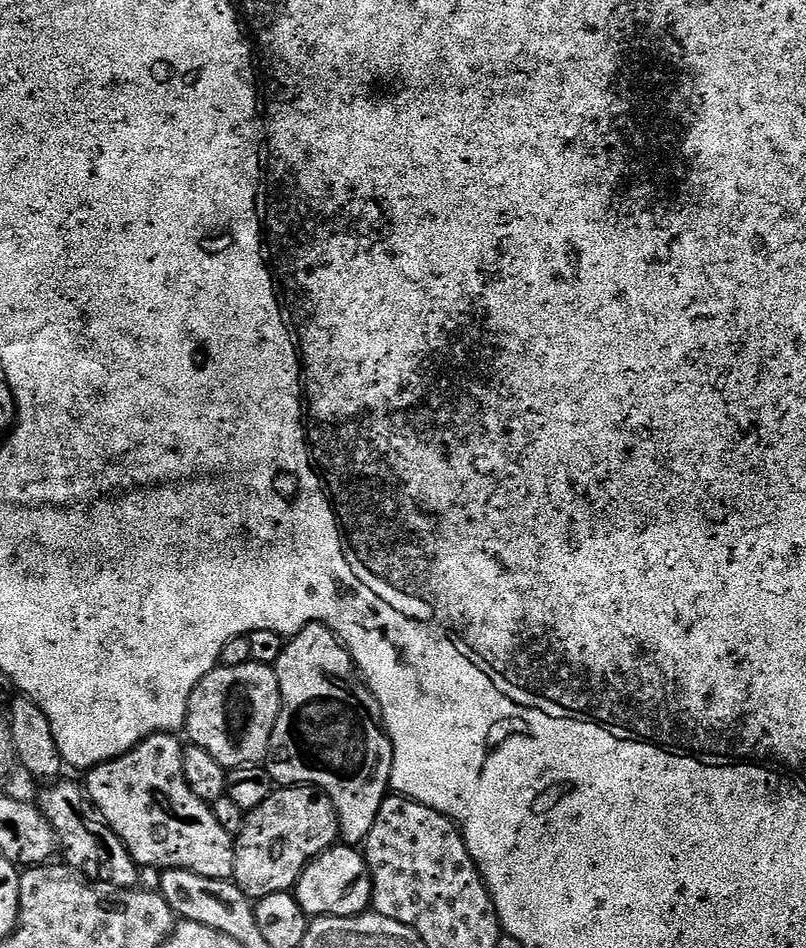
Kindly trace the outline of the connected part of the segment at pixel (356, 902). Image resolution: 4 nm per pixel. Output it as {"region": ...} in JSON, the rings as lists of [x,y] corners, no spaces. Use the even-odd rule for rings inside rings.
{"region":[[[333,846],[309,861],[300,876],[294,895],[298,906],[309,916],[363,916],[372,903],[372,875],[363,851],[352,846]]]}

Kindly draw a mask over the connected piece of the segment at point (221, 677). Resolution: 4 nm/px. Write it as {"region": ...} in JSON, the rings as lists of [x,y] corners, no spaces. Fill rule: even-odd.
{"region":[[[251,662],[243,664],[242,666],[217,666],[213,672],[206,674],[206,678],[202,678],[202,682],[198,682],[198,686],[194,686],[194,690],[188,699],[188,713],[184,719],[184,728],[193,745],[202,750],[206,750],[206,754],[210,754],[210,758],[214,758],[214,762],[218,762],[225,768],[231,770],[234,768],[251,768],[253,766],[260,766],[267,761],[268,747],[270,746],[270,738],[274,734],[274,726],[276,719],[280,713],[280,683],[276,677],[276,669],[271,664],[253,664]]]}

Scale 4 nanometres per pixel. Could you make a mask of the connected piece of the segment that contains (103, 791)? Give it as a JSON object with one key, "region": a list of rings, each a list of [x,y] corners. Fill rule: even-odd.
{"region":[[[159,732],[157,736],[146,737],[126,755],[91,769],[87,773],[88,799],[92,801],[96,812],[108,823],[110,830],[118,834],[132,856],[132,861],[141,869],[181,868],[194,874],[202,874],[202,878],[232,880],[236,857],[234,837],[222,830],[222,825],[212,812],[212,805],[198,798],[194,790],[190,790],[190,782],[186,782],[186,770],[183,769],[185,745],[180,744],[180,738],[176,734]]]}

